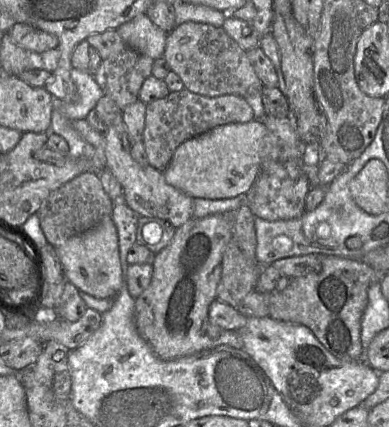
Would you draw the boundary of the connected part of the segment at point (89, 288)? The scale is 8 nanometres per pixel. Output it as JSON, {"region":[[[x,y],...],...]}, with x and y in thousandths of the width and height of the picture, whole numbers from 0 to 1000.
{"region":[[[285,504],[267,508],[226,541],[183,553],[139,578],[172,658],[203,681],[252,700],[293,698],[303,689],[316,639],[301,536]]]}

